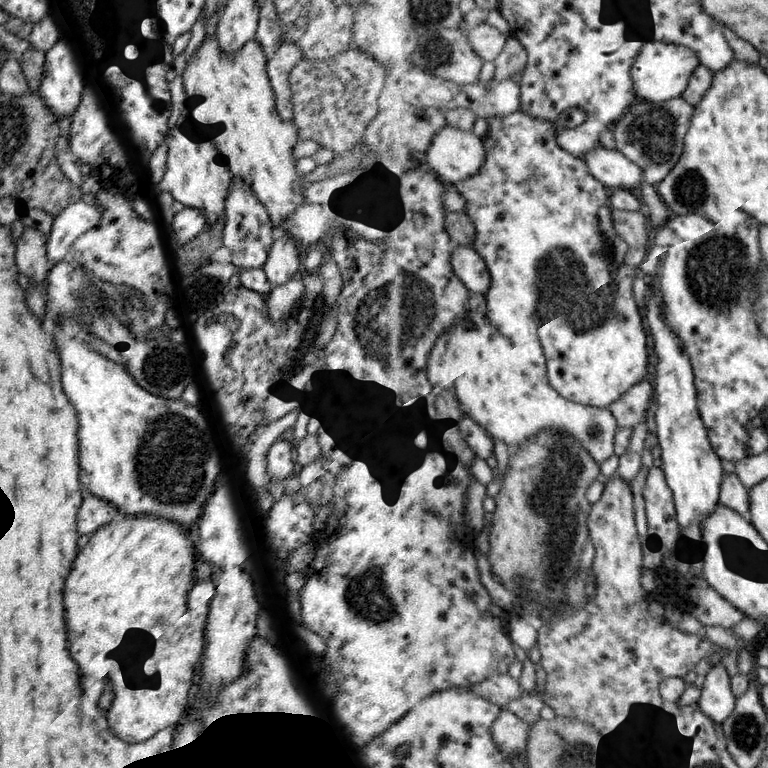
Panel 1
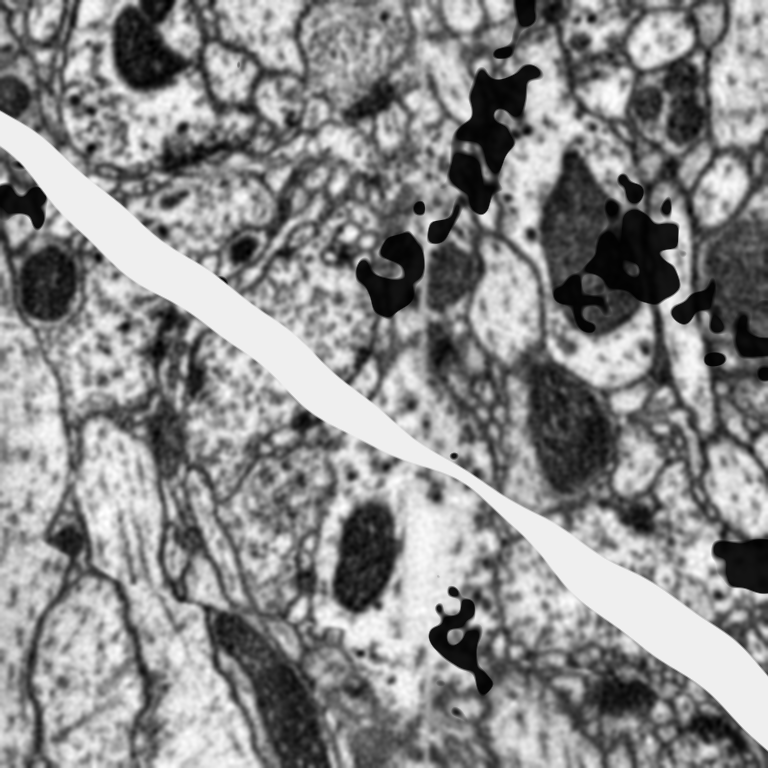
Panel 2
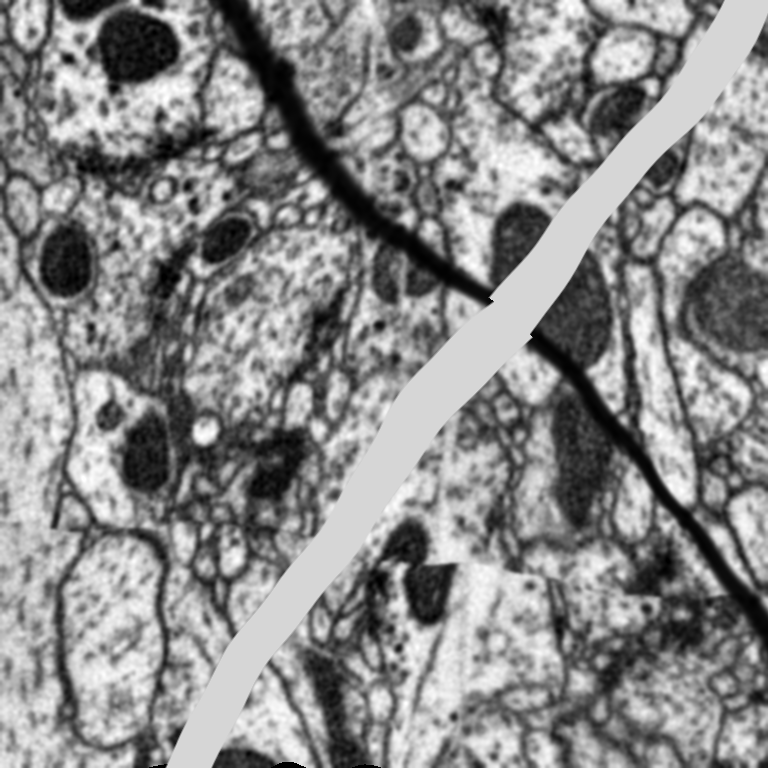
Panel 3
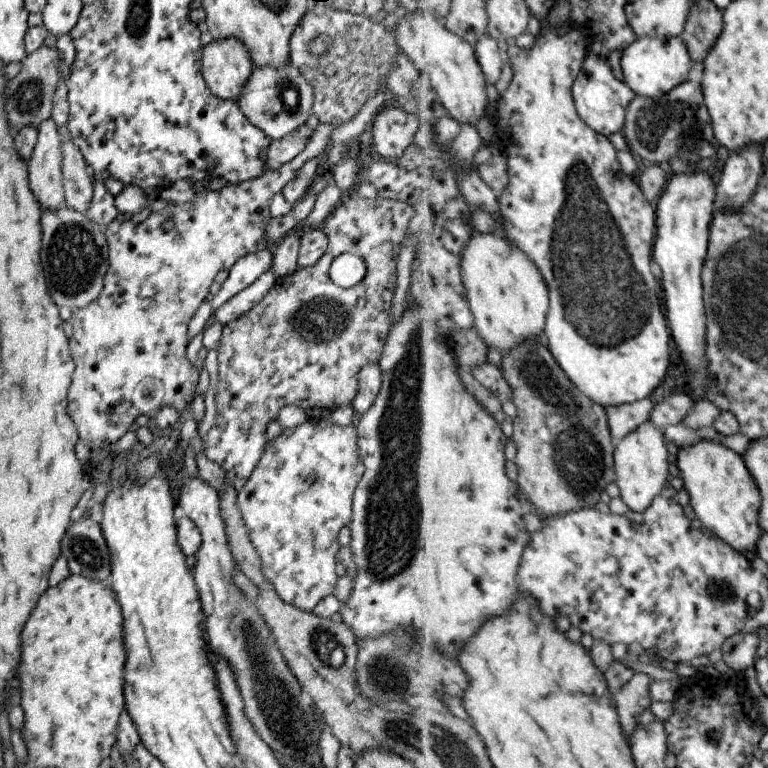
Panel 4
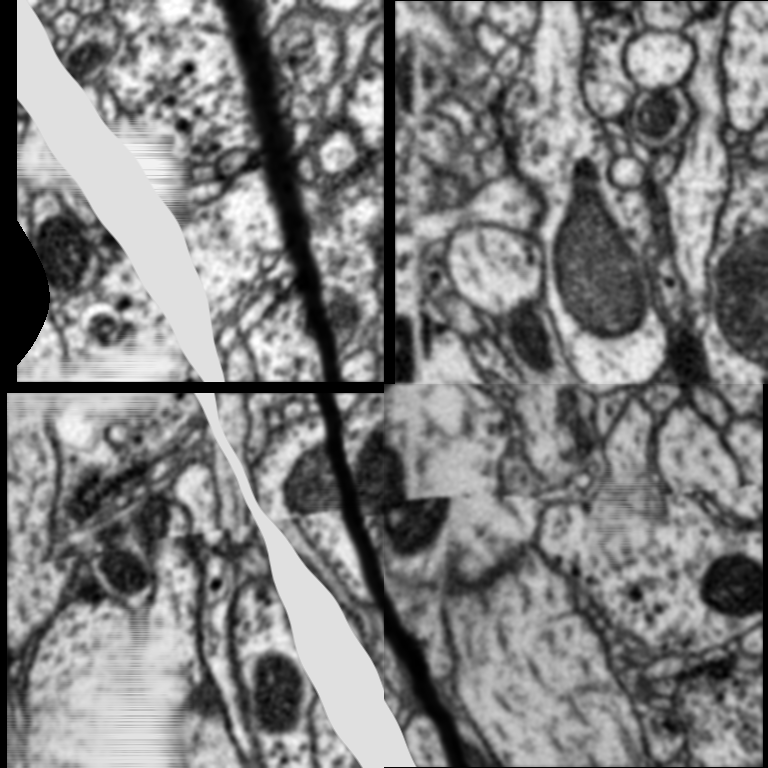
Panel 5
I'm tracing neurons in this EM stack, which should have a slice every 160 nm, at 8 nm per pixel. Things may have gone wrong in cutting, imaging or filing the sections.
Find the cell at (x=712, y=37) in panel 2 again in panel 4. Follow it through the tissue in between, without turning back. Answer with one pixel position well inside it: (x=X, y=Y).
(x=706, y=21)

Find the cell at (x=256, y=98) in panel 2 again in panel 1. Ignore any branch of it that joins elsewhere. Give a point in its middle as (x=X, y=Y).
(x=248, y=233)

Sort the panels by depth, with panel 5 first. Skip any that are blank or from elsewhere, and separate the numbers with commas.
5, 4, 2, 3, 1

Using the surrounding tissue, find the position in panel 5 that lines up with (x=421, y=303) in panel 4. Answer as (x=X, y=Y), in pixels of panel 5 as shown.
(x=411, y=303)

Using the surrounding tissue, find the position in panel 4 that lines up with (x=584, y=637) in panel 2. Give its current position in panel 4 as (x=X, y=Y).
(x=612, y=621)

